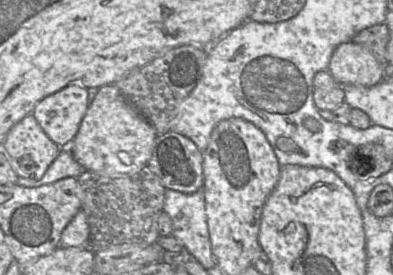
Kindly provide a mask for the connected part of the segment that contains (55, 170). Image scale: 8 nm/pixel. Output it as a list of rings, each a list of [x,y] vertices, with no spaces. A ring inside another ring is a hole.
[[[60,148],[58,157],[48,167],[40,180],[19,177],[16,184],[22,187],[35,188],[67,177],[77,178],[84,172],[86,169],[75,160],[70,150]]]

